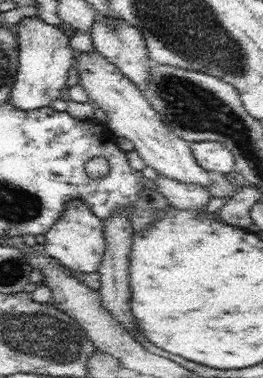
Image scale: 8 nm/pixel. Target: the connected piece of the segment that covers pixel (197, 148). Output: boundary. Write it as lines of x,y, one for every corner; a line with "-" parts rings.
218,141
190,142
197,163
208,173
223,175
235,170
234,155

